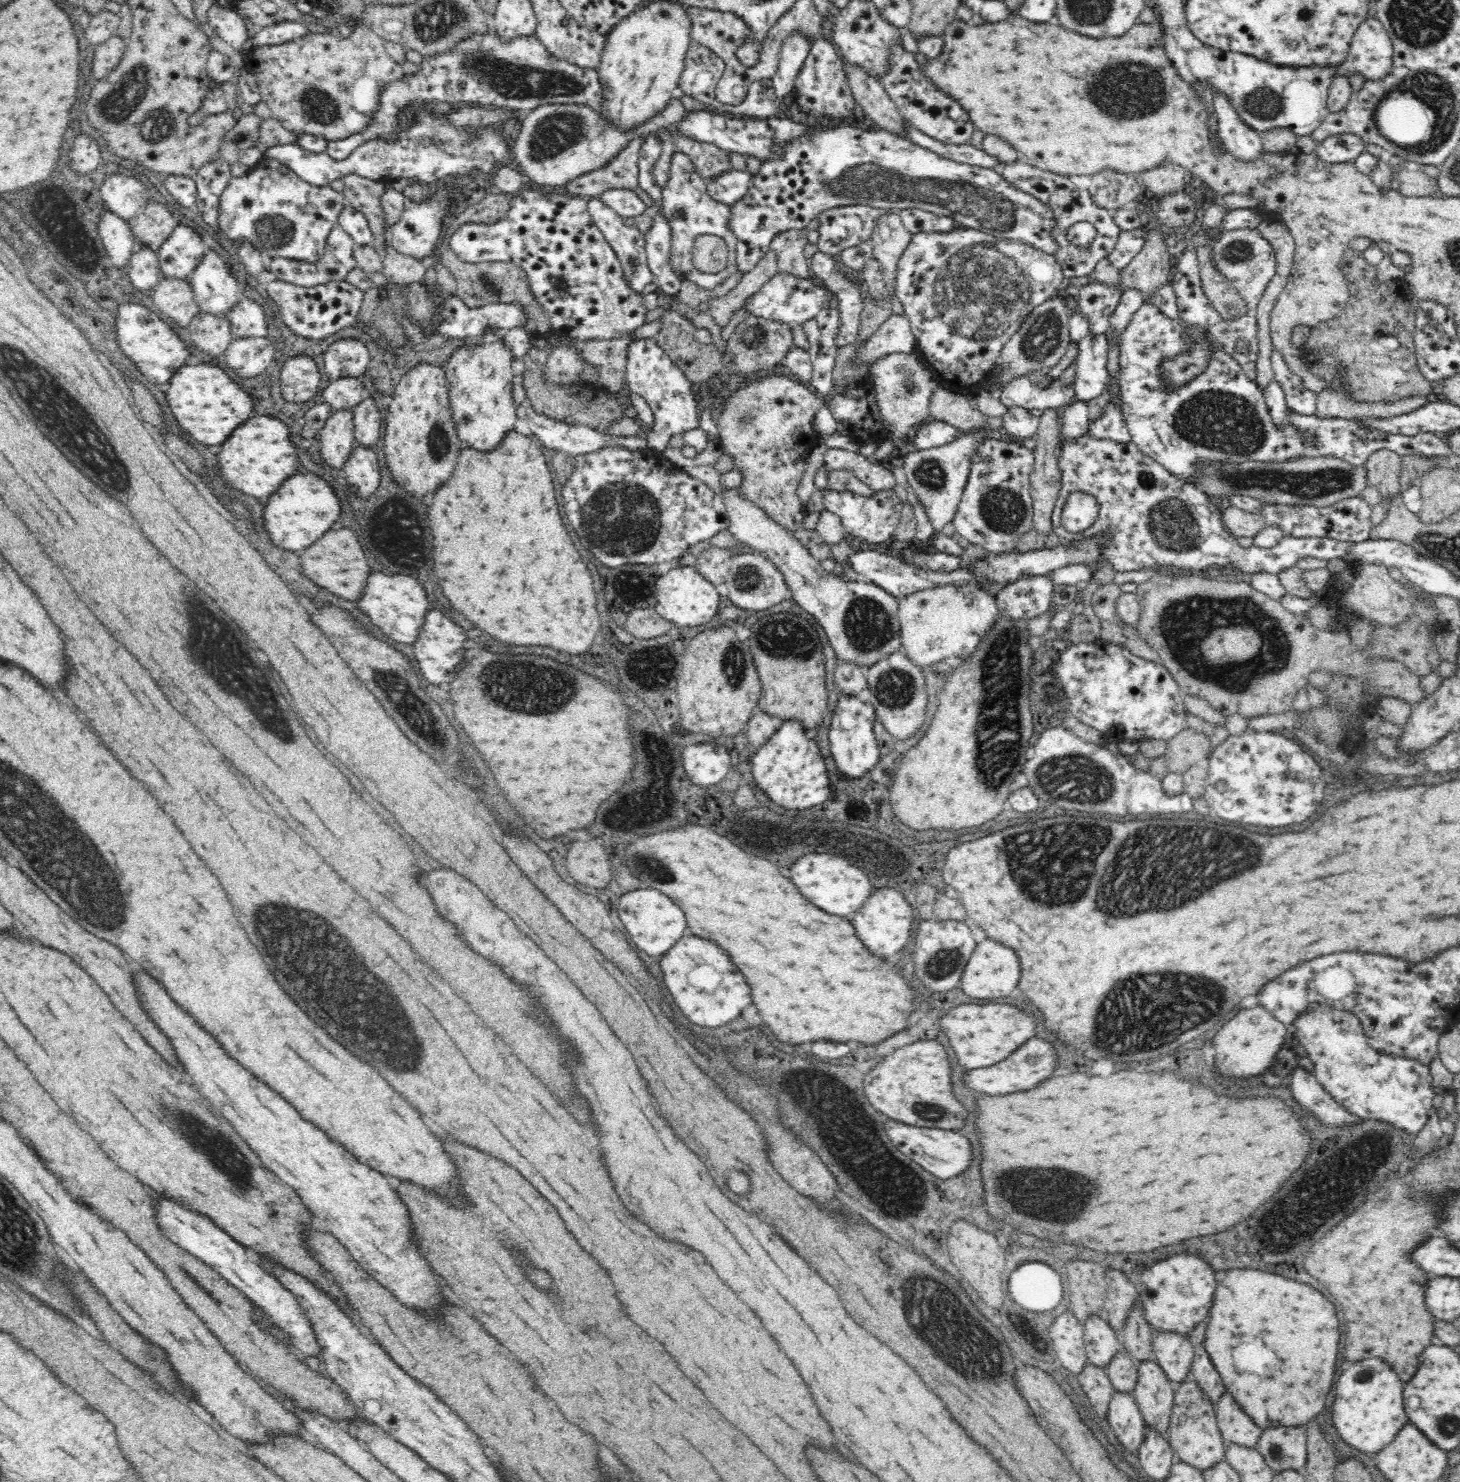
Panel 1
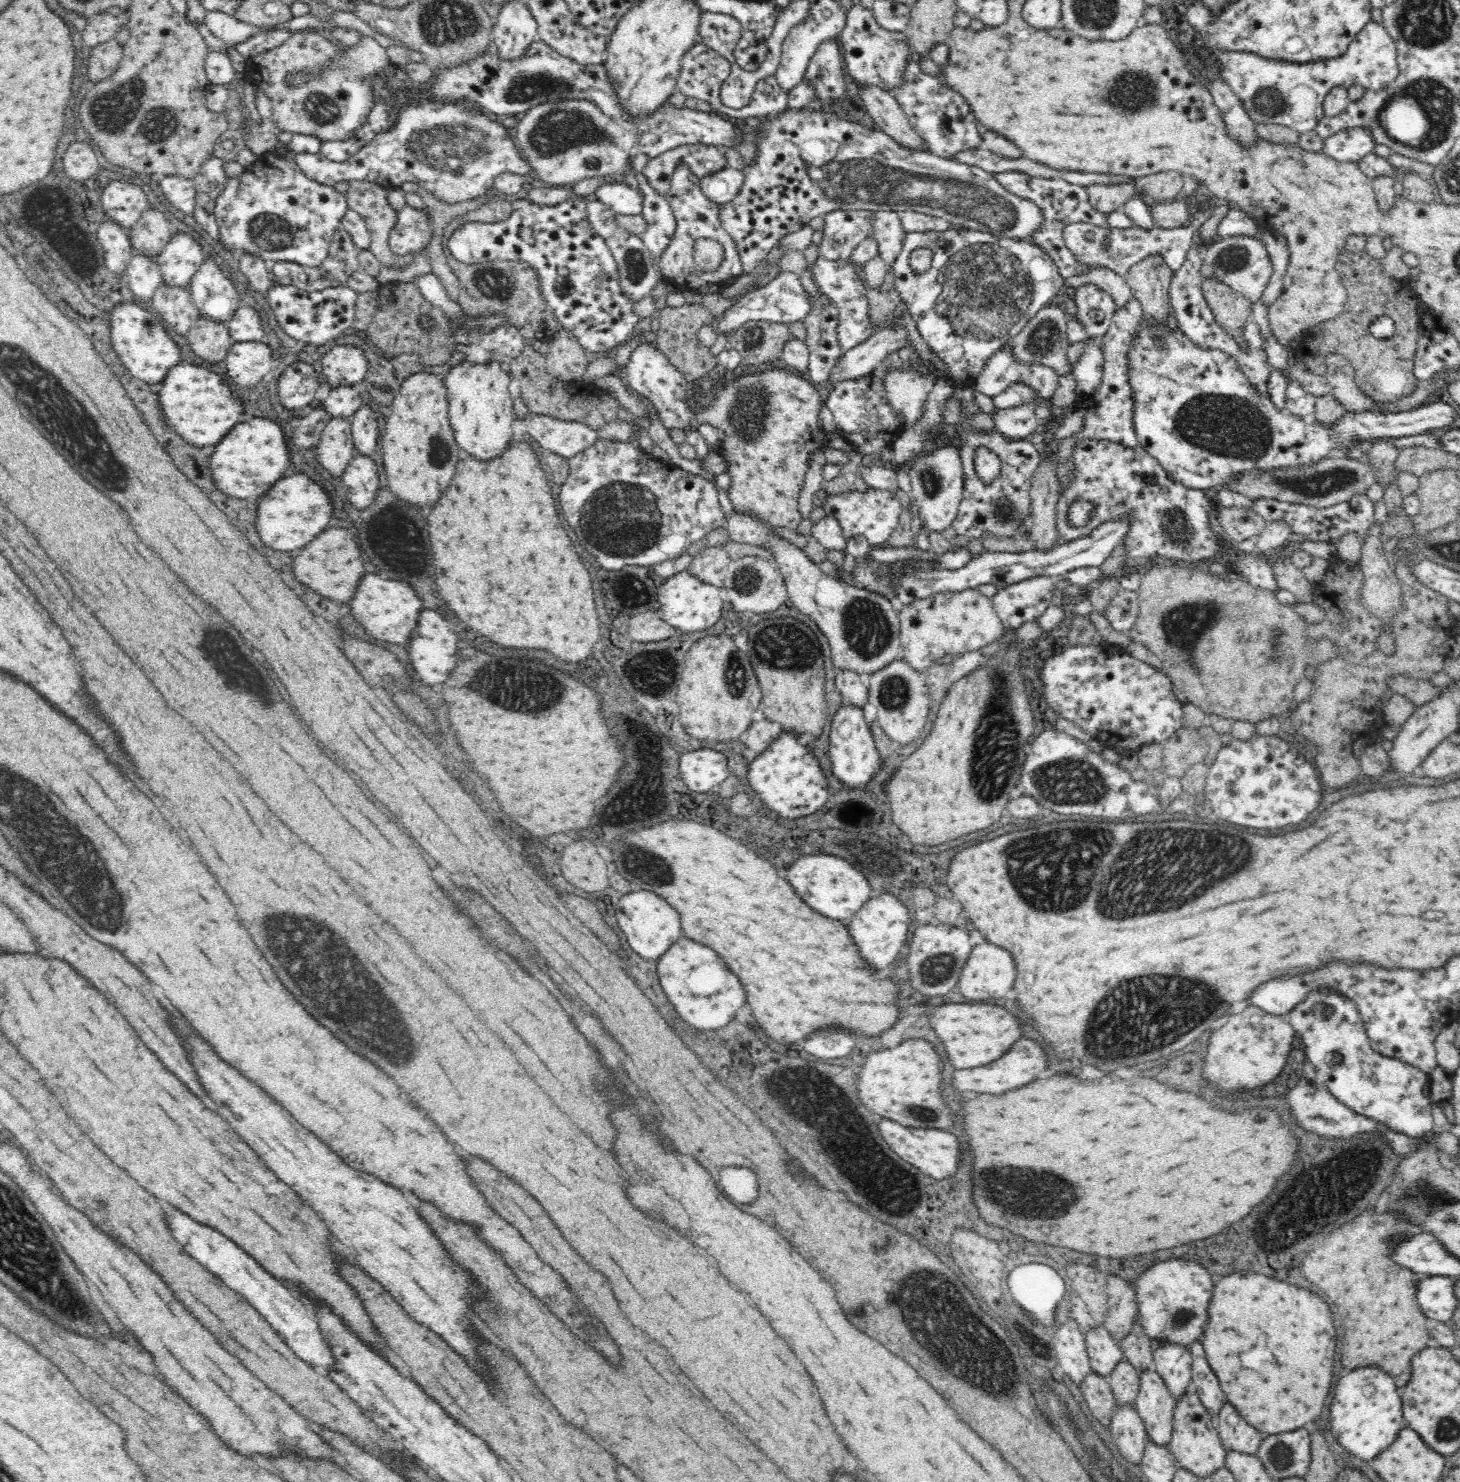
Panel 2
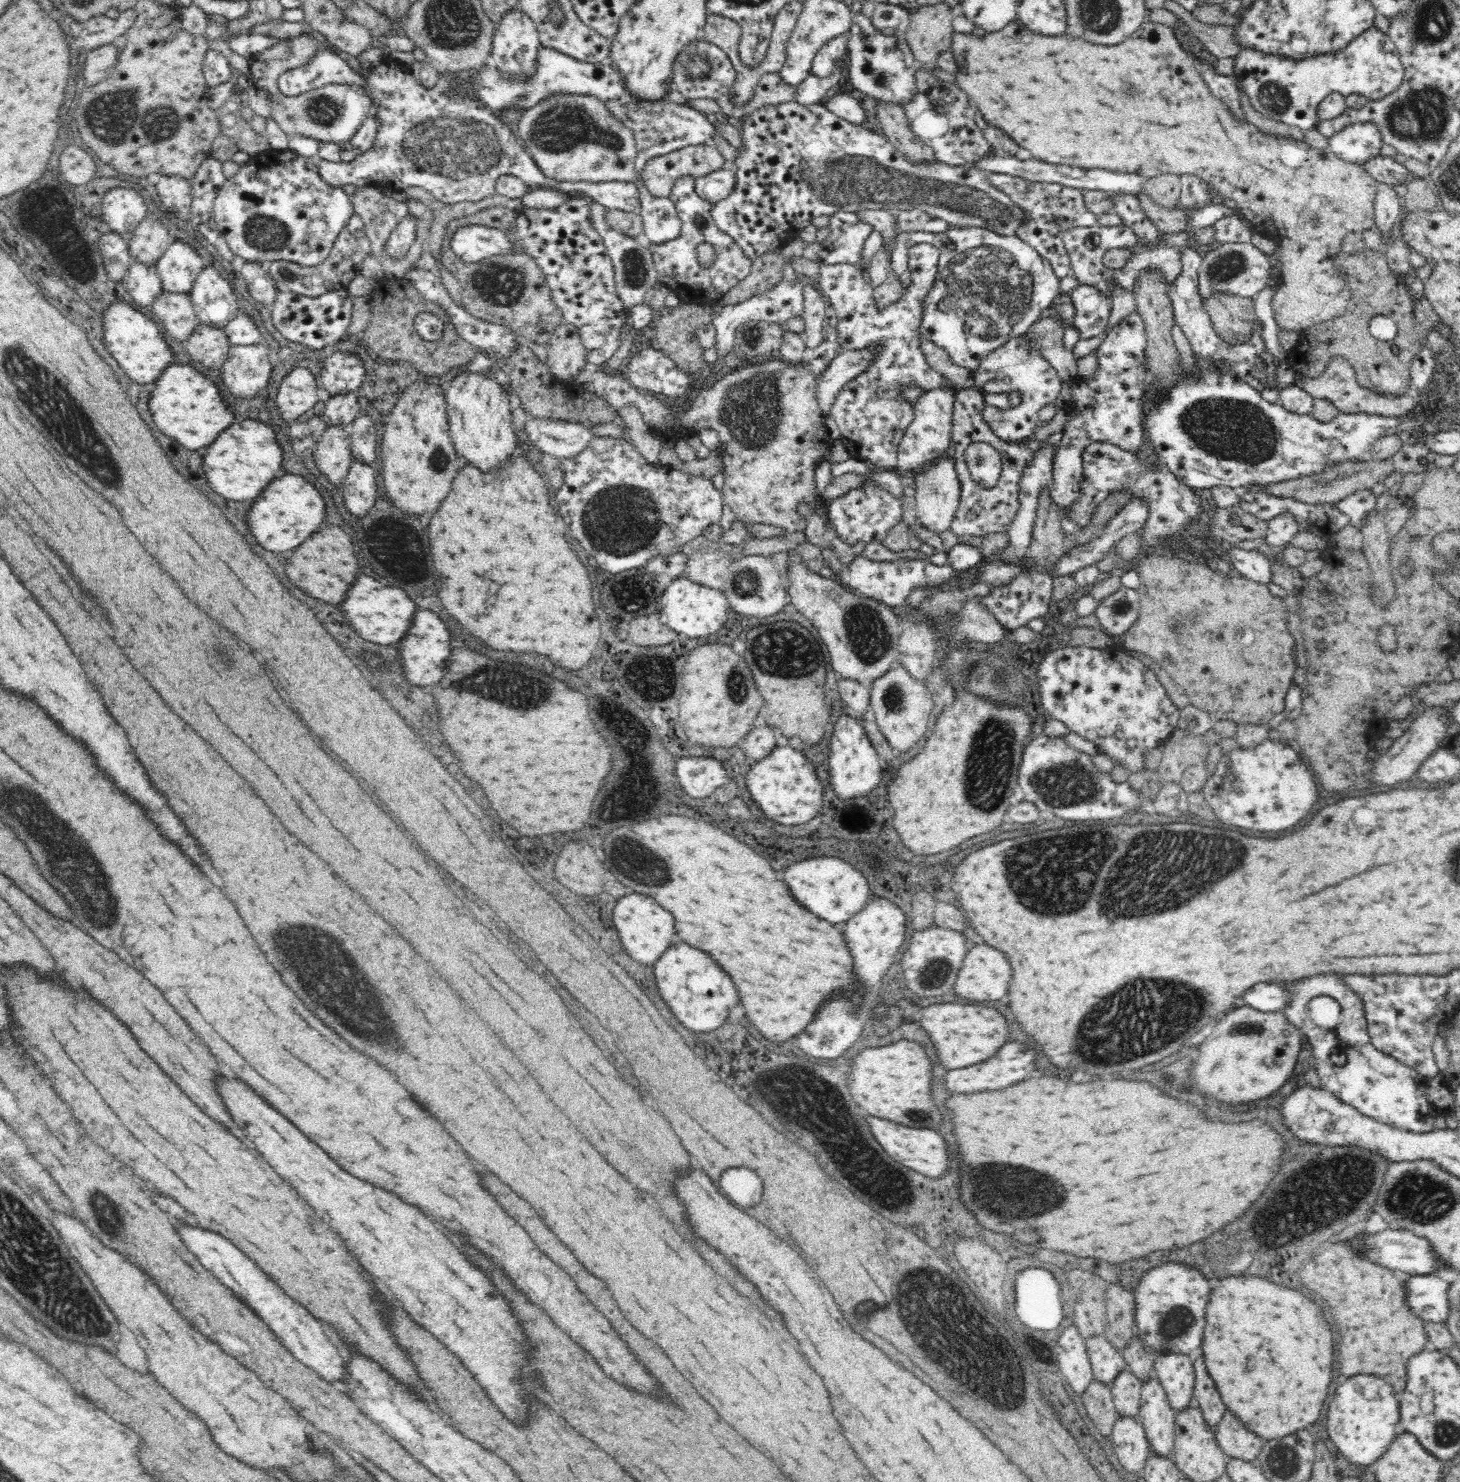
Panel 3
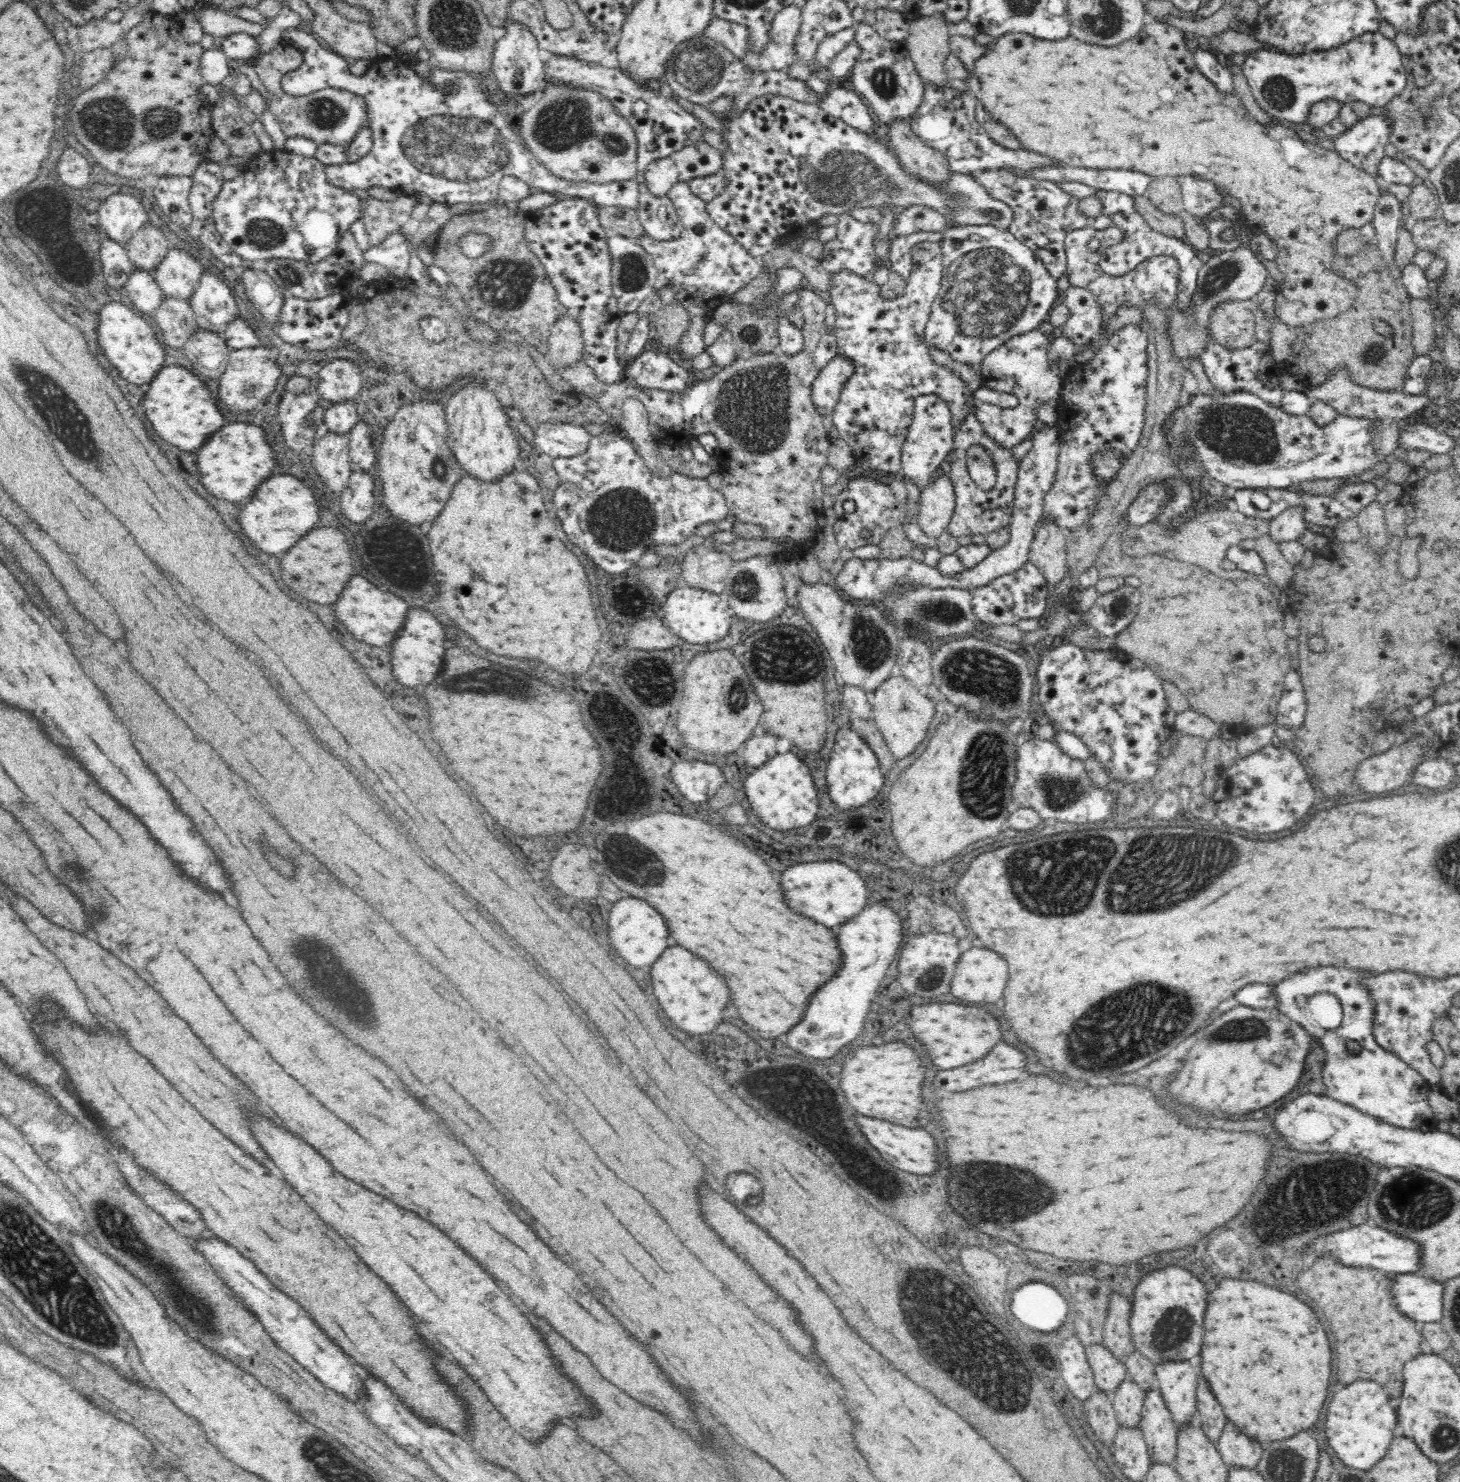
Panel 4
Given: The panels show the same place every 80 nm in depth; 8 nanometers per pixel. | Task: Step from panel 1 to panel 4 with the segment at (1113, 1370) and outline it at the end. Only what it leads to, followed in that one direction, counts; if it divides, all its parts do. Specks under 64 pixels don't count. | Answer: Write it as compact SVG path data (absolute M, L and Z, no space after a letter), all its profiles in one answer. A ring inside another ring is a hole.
M1130 1379L1119 1384L1111 1400L1120 1426L1139 1428L1145 1393Z

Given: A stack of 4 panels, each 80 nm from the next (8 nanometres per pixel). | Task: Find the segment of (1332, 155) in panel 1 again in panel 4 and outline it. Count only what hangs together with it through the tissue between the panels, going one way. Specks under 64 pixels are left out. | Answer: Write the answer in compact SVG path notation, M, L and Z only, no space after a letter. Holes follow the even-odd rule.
M1387 112L1371 114L1334 140L1335 152L1354 167L1376 179L1379 193L1388 194L1388 184L1384 182L1378 166L1386 158L1385 148L1392 136L1392 122Z

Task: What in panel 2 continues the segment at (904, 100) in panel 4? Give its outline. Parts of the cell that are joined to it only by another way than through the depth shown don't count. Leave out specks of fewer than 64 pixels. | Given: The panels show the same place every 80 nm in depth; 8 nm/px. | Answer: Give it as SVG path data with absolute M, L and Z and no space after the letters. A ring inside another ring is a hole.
M852 5L847 11L846 26L838 37L844 48L844 58L848 74L858 86L876 86L894 95L901 87L912 49L908 38L902 32L892 32L878 25L872 11L862 5Z

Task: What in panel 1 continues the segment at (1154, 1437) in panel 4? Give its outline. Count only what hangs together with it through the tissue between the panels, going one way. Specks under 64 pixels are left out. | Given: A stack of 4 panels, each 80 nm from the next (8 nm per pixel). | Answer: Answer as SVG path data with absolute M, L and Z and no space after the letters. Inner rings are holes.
M1144 1361L1138 1364L1138 1378L1132 1395L1145 1425L1164 1438L1171 1419L1175 1391L1176 1386L1168 1380L1157 1362Z

